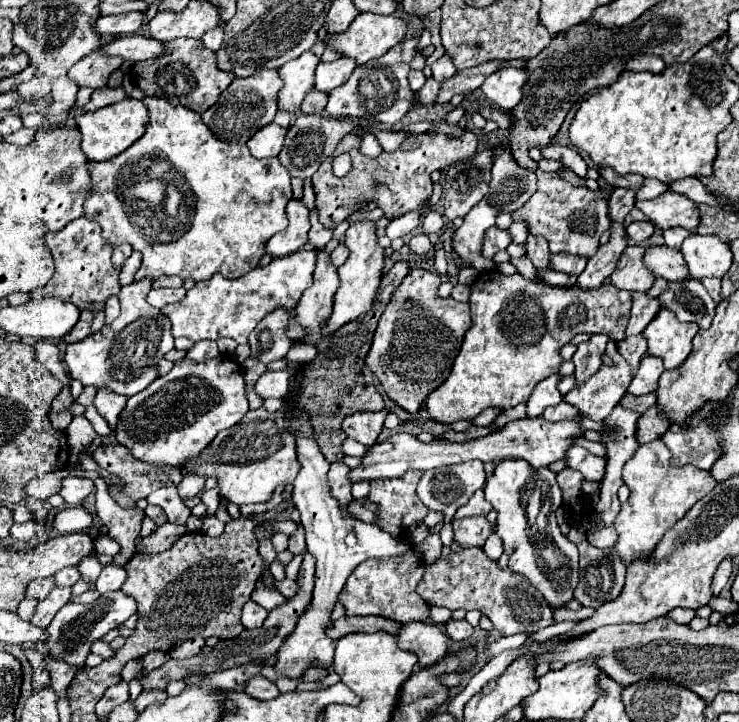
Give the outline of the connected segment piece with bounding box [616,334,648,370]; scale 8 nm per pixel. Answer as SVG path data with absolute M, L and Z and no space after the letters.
M642 334L628 336L628 338L624 338L622 342L616 344L616 350L618 350L618 352L628 360L628 364L636 370L638 364L640 364L640 360L642 360L642 356L644 356L646 350L648 350L646 338L644 338Z

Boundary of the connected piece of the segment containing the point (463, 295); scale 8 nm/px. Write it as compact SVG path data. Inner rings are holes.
M458 283L453 287L450 296L458 302L468 302L470 298L470 293L470 286Z

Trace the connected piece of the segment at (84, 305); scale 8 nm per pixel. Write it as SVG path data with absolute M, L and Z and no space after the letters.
M78 218L70 222L60 232L48 232L46 244L54 256L56 272L48 286L40 290L42 296L56 296L60 300L66 300L80 310L90 310L92 304L102 304L110 296L118 294L118 274L120 270L114 268L110 256L112 256L112 244L102 240L102 228L94 224L88 218Z

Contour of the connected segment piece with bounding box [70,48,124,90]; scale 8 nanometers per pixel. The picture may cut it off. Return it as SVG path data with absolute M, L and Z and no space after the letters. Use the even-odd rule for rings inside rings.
M98 48L70 68L70 78L74 78L78 86L90 86L94 90L104 88L108 76L118 70L122 62L124 60L118 60L118 56L106 56L102 48Z

